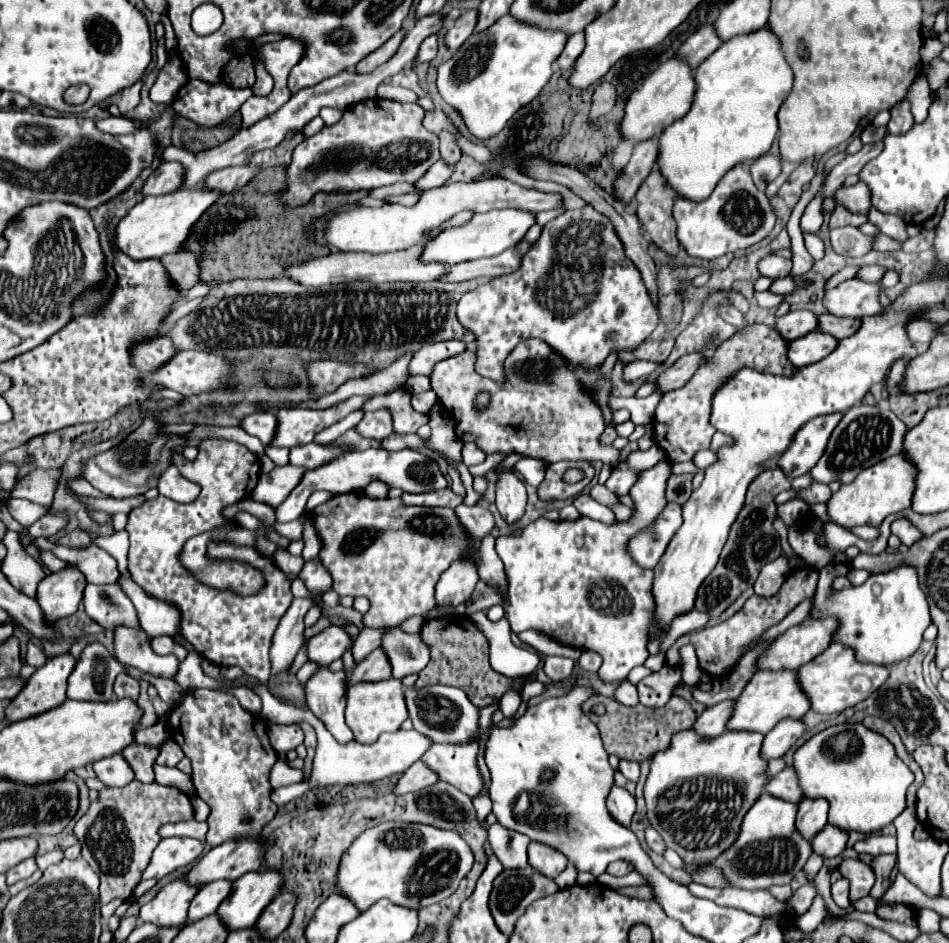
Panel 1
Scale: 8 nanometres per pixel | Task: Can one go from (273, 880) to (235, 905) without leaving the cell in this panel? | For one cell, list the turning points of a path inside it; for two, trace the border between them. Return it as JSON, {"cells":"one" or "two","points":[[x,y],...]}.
{"cells":"one","points":[[258,891]]}

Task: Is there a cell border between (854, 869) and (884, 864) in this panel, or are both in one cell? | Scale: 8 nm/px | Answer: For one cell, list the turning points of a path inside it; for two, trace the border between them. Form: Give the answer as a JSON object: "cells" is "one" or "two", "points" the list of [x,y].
{"cells":"two","points":[[856,857],[868,864],[869,867],[872,867],[874,871],[875,884],[871,889],[870,895]]}

